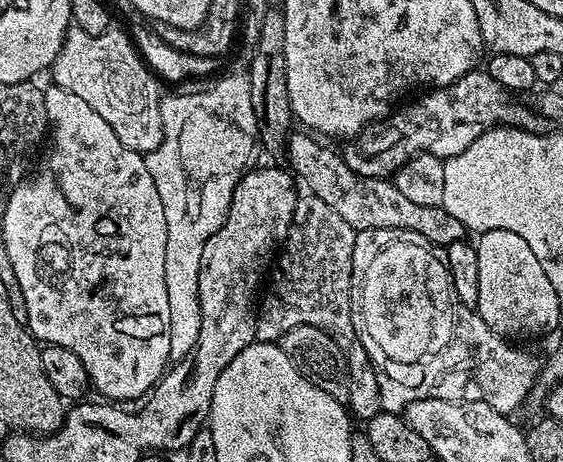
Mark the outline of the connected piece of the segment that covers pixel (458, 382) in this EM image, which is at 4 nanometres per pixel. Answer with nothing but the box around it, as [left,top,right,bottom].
[351,229,541,416]

